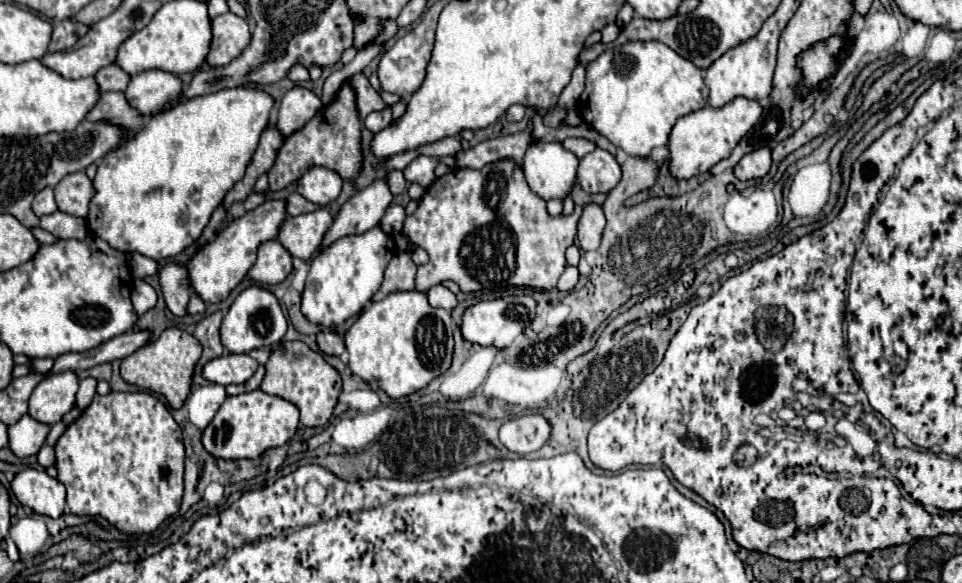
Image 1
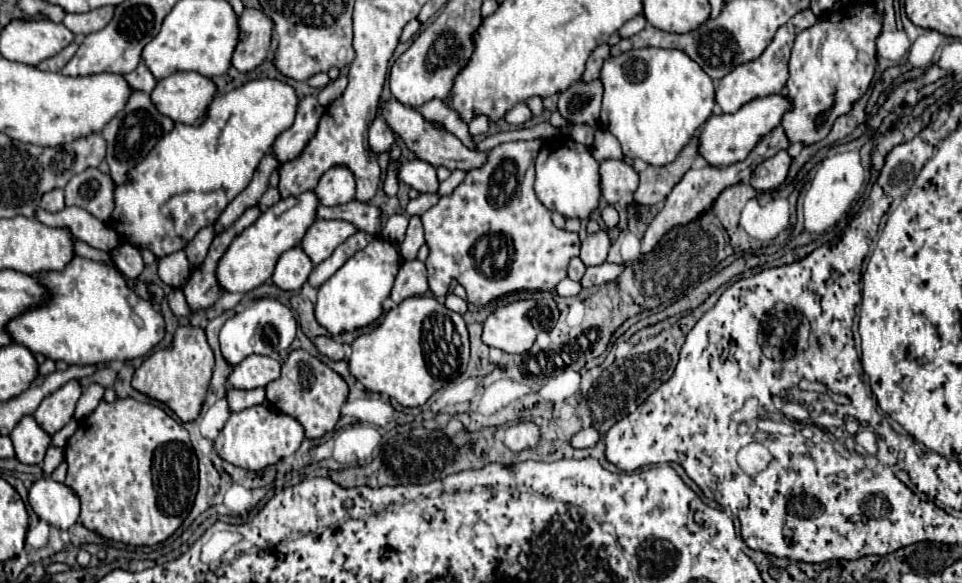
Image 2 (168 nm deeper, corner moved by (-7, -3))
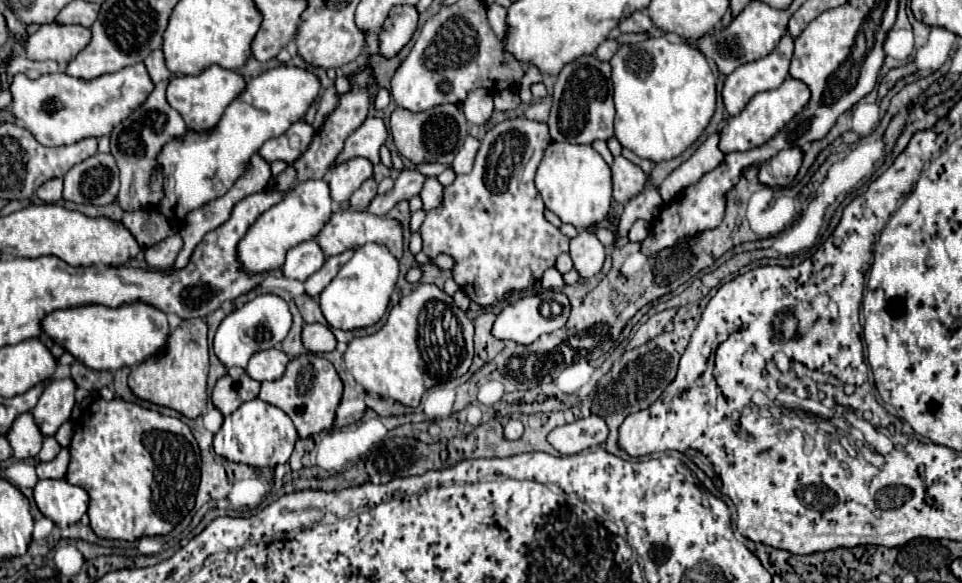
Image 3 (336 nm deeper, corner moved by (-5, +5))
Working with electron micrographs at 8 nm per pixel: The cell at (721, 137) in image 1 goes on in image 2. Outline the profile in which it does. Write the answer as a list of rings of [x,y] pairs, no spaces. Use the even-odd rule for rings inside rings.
[[[769,95],[769,97],[761,97],[745,103],[733,115],[725,115],[725,113],[711,115],[699,135],[699,153],[713,167],[727,167],[727,165],[745,161],[749,151],[753,151],[753,147],[761,141],[761,137],[765,137],[773,127],[779,127],[783,115],[791,109],[793,105],[785,95]]]

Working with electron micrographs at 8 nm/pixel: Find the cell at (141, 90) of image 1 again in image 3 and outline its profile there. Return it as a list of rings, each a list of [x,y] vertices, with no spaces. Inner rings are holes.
[[[211,65],[201,75],[173,75],[167,85],[167,103],[181,113],[187,127],[193,131],[209,131],[235,95],[243,91],[243,83],[243,77],[239,77],[235,71]]]

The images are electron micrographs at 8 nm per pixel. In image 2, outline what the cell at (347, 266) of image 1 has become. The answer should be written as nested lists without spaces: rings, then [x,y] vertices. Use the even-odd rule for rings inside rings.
[[[381,237],[371,239],[363,251],[355,253],[329,281],[325,281],[319,287],[317,305],[315,305],[317,321],[331,335],[341,335],[341,333],[371,325],[383,313],[383,301],[389,297],[393,289],[397,271],[399,271],[397,249]]]

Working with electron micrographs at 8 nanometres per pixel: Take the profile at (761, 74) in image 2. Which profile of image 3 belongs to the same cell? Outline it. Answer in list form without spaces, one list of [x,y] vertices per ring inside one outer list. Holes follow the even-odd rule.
[[[785,33],[781,37],[781,41],[777,43],[777,47],[767,57],[757,59],[757,61],[751,61],[751,63],[745,63],[745,65],[737,67],[733,73],[729,73],[727,79],[725,79],[725,83],[723,83],[723,91],[721,91],[725,109],[729,111],[729,115],[737,115],[755,93],[761,93],[761,91],[769,91],[769,89],[779,87],[789,77],[791,55],[793,55],[793,37],[789,33]]]

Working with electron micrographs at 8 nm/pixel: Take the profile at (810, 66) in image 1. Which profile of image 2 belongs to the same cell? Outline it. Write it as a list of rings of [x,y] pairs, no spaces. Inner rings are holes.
[[[851,3],[819,15],[813,27],[797,35],[787,81],[787,97],[793,101],[793,111],[785,113],[781,123],[791,145],[813,145],[825,139],[835,119],[849,113],[853,103],[865,95],[877,69],[875,39],[881,27],[883,15],[875,5]]]

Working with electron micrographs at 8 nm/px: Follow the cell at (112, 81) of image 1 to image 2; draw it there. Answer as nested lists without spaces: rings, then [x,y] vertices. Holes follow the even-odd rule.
[[[139,63],[135,71],[125,75],[125,79],[129,81],[129,85],[135,91],[145,91],[145,93],[151,93],[153,87],[157,85],[157,79],[151,75],[151,71],[145,67],[145,63]]]

